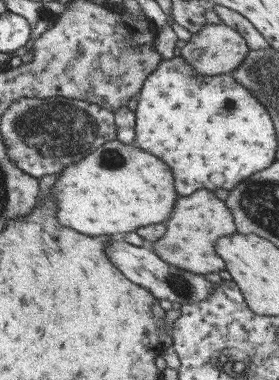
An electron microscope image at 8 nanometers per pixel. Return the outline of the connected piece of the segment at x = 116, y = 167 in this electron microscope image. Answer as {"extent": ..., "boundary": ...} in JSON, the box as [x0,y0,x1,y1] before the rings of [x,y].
{"extent":[51,139,175,237],"boundary":[[[117,139],[97,147],[85,158],[71,163],[59,173],[51,190],[57,198],[57,222],[89,237],[120,237],[135,226],[163,222],[175,202],[169,168],[155,156],[124,145]]]}

